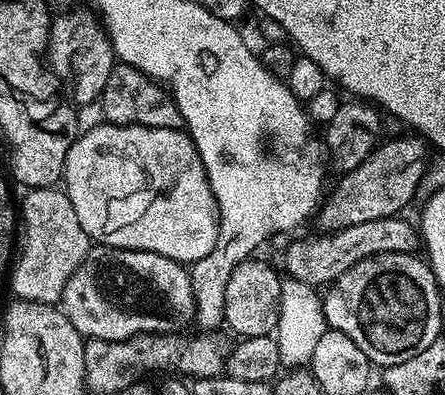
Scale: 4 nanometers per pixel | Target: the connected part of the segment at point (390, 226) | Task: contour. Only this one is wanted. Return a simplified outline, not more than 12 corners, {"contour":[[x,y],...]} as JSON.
{"contour":[[405,216],[367,220],[285,250],[284,273],[314,288],[380,254],[423,243]]}

